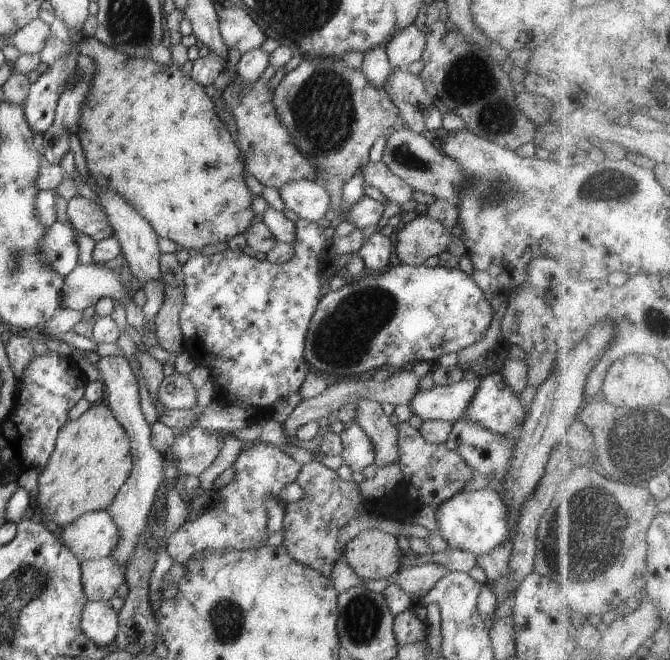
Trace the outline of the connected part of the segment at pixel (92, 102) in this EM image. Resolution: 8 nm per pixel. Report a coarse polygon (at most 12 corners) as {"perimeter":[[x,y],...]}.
{"perimeter":[[96,38],[89,176],[159,238],[252,224],[242,151],[174,63]]}

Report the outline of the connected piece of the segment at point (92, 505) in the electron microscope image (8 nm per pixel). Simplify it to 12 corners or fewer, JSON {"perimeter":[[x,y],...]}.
{"perimeter":[[108,405],[59,430],[34,504],[62,528],[106,510],[132,469]]}

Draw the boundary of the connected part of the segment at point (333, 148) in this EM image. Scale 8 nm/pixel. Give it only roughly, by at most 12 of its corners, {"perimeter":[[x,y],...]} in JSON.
{"perimeter":[[342,59],[286,73],[273,105],[330,206],[406,124]]}

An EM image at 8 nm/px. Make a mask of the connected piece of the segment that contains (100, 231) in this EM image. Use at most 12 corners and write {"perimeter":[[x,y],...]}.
{"perimeter":[[67,200],[67,222],[96,242],[113,234],[100,205]]}

